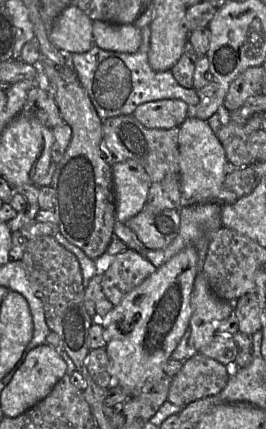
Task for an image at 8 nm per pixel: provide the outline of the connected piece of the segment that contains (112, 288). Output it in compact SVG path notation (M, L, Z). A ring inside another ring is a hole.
M126 249L112 257L104 273L102 292L114 307L134 288L156 271L155 266L143 255Z

